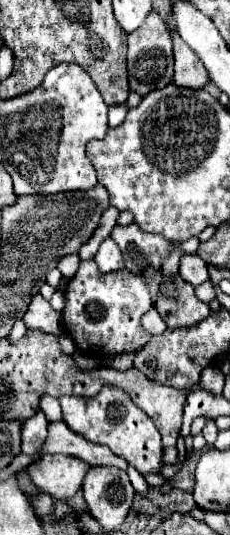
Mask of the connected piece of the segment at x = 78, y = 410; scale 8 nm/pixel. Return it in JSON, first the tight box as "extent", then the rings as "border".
{"extent":[59,385,165,475],"border":[[[105,385],[95,397],[63,395],[59,397],[59,401],[63,409],[63,421],[73,433],[85,437],[91,443],[109,447],[113,455],[123,457],[141,475],[149,475],[149,473],[157,475],[163,469],[165,463],[163,463],[161,433],[157,431],[151,417],[133,403],[127,391],[113,385]]]}

